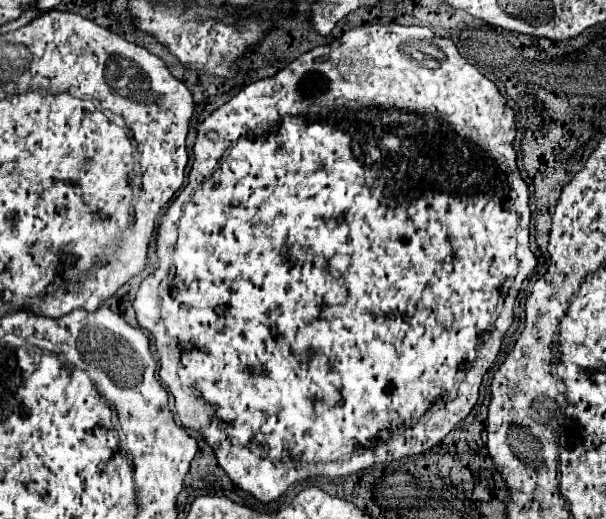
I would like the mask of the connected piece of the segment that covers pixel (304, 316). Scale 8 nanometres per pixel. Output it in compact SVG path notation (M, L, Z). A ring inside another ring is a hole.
M374 23L374 25L360 25L350 31L344 31L342 37L314 47L312 51L300 55L296 61L292 61L288 67L280 69L276 75L250 83L244 87L238 95L234 95L228 103L218 107L212 115L208 115L200 127L198 137L194 143L194 165L190 169L190 181L182 189L182 193L176 197L176 201L168 207L164 217L160 219L160 233L158 233L158 257L160 267L148 275L136 293L134 309L136 309L136 321L142 329L146 329L154 341L154 347L160 355L160 379L168 385L176 399L176 411L180 415L180 421L184 427L194 429L204 435L208 445L214 449L218 465L228 473L228 477L240 485L242 489L250 491L258 501L270 503L280 497L274 497L274 493L282 493L282 489L288 489L290 481L300 481L306 477L316 475L328 475L328 477L342 477L350 475L362 469L368 469L376 463L386 463L394 459L402 459L408 455L418 455L422 451L432 449L438 445L474 407L478 401L478 387L482 383L484 373L492 367L500 343L504 337L504 331L512 323L512 309L514 301L518 297L520 285L526 279L526 275L536 267L536 257L528 247L528 223L531 219L531 210L528 209L528 185L520 177L520 171L516 167L516 151L512 149L512 141L516 137L516 125L514 125L514 111L498 91L498 87L486 79L482 73L478 73L456 49L456 45L450 39L436 37L428 27L406 27L398 23ZM220 379L220 393L210 391L210 383L218 385Z

